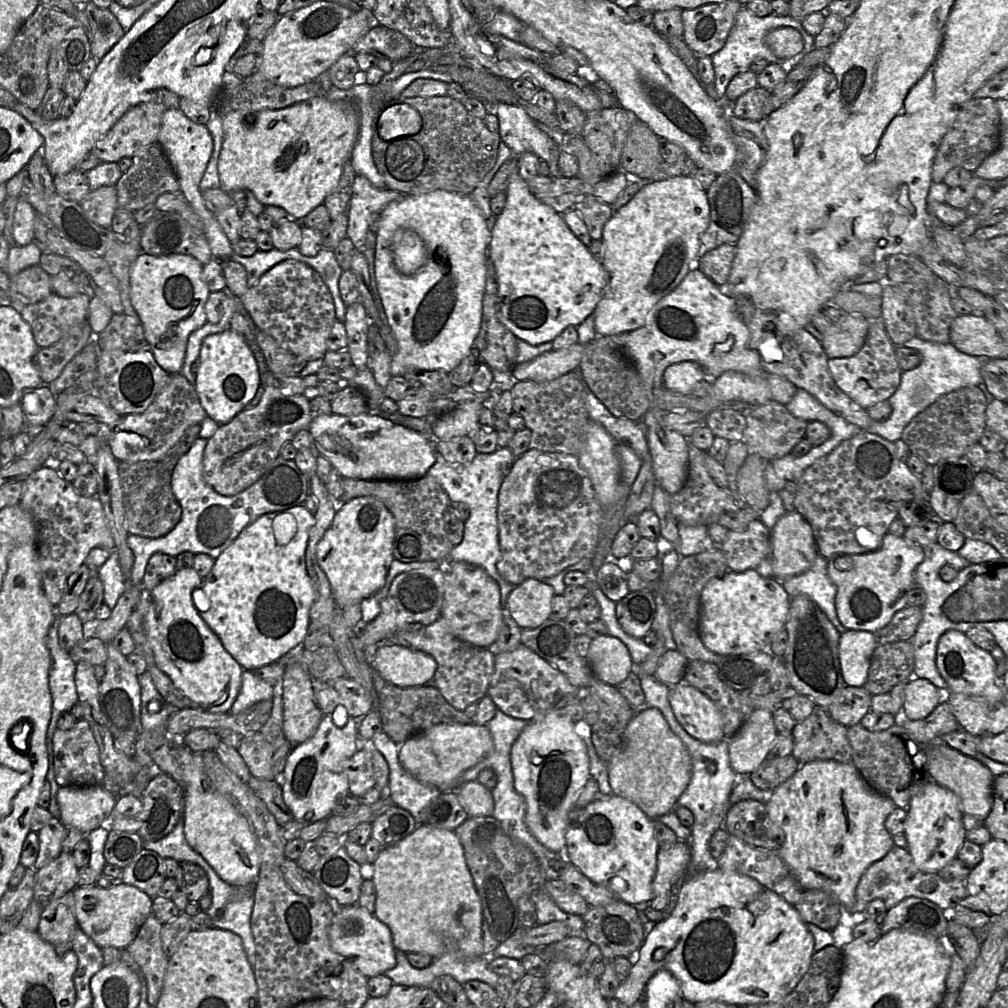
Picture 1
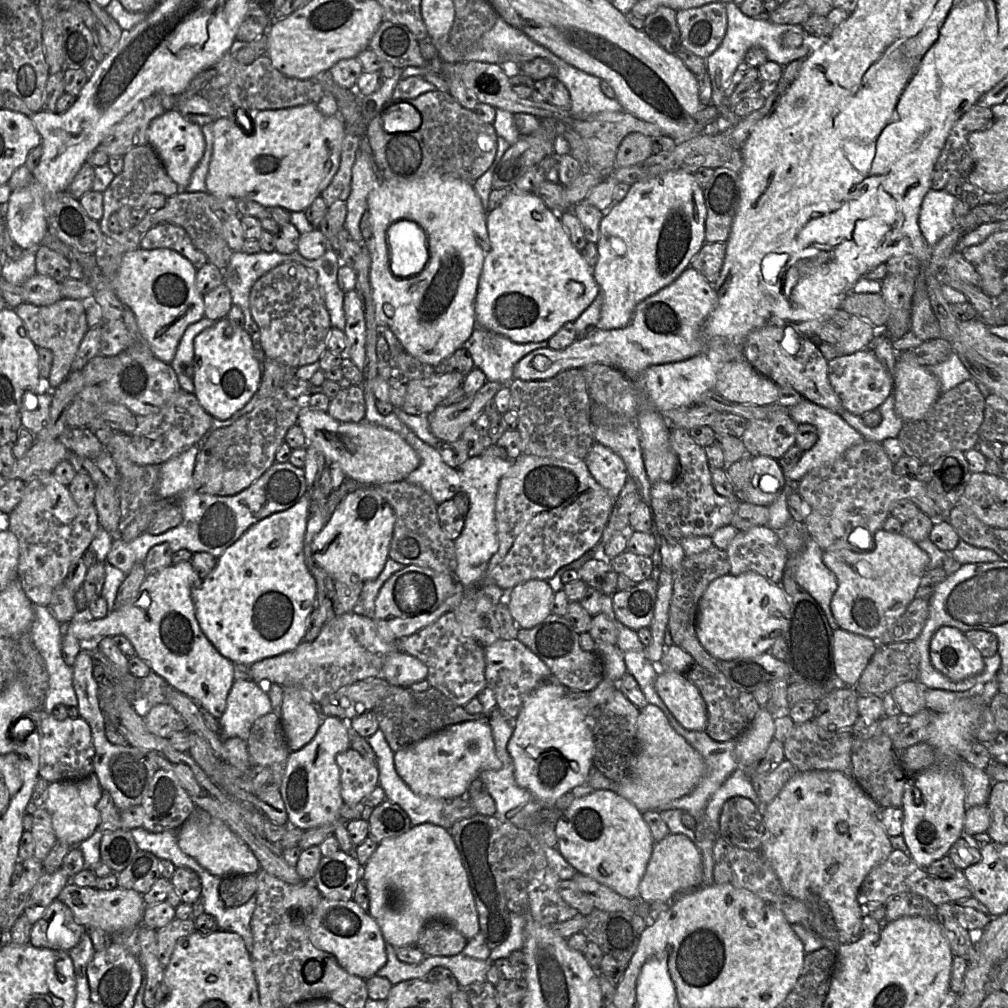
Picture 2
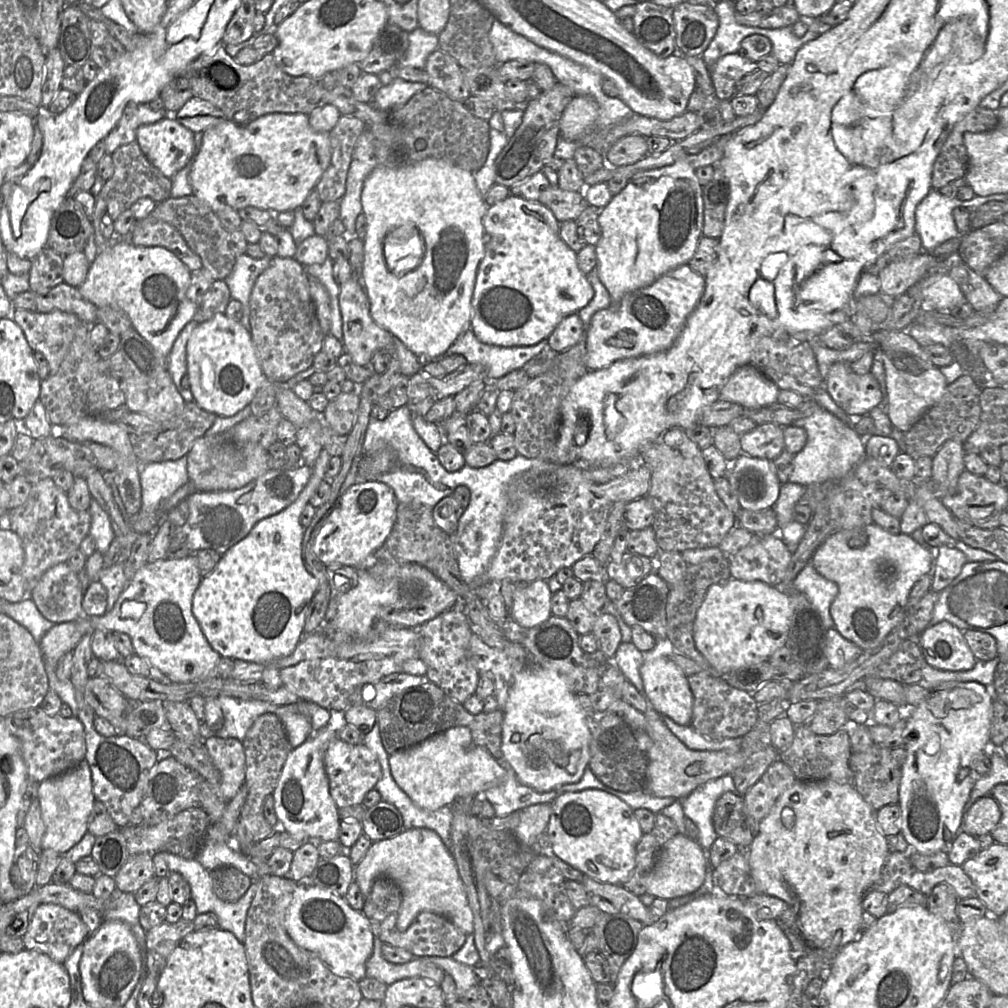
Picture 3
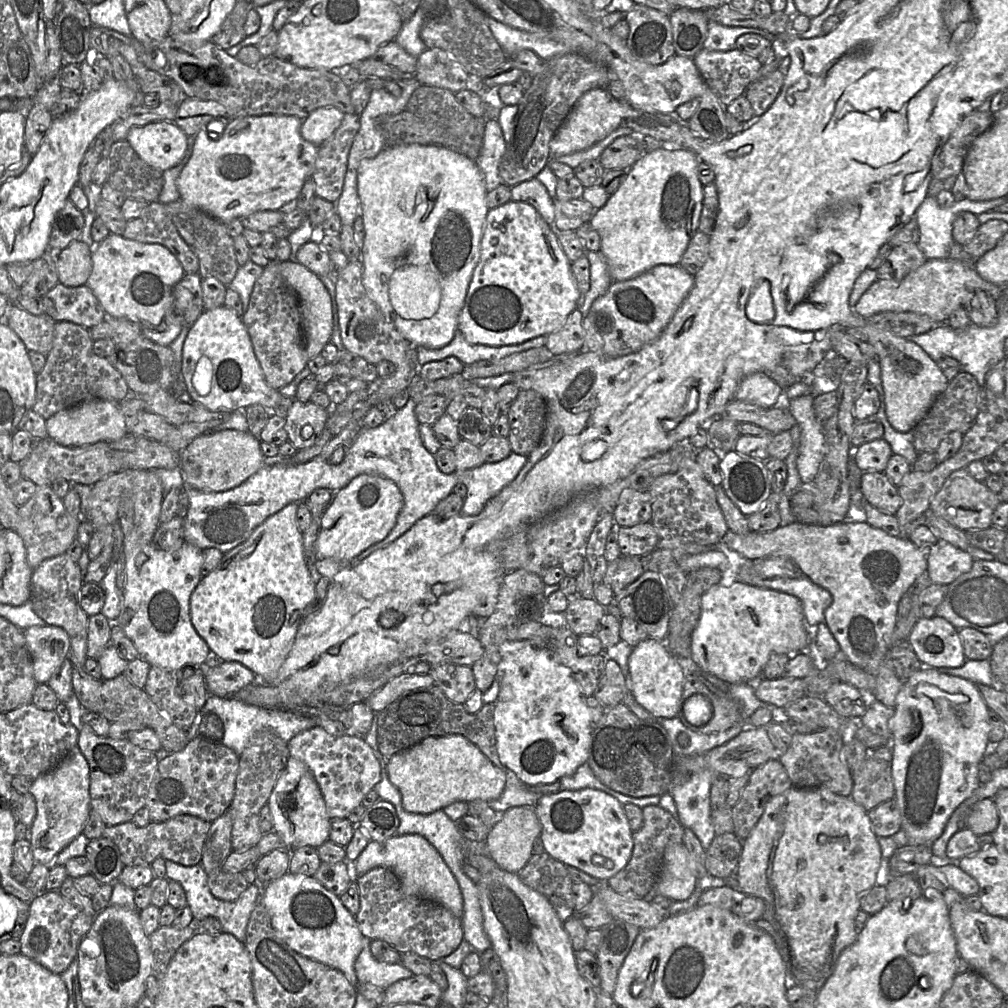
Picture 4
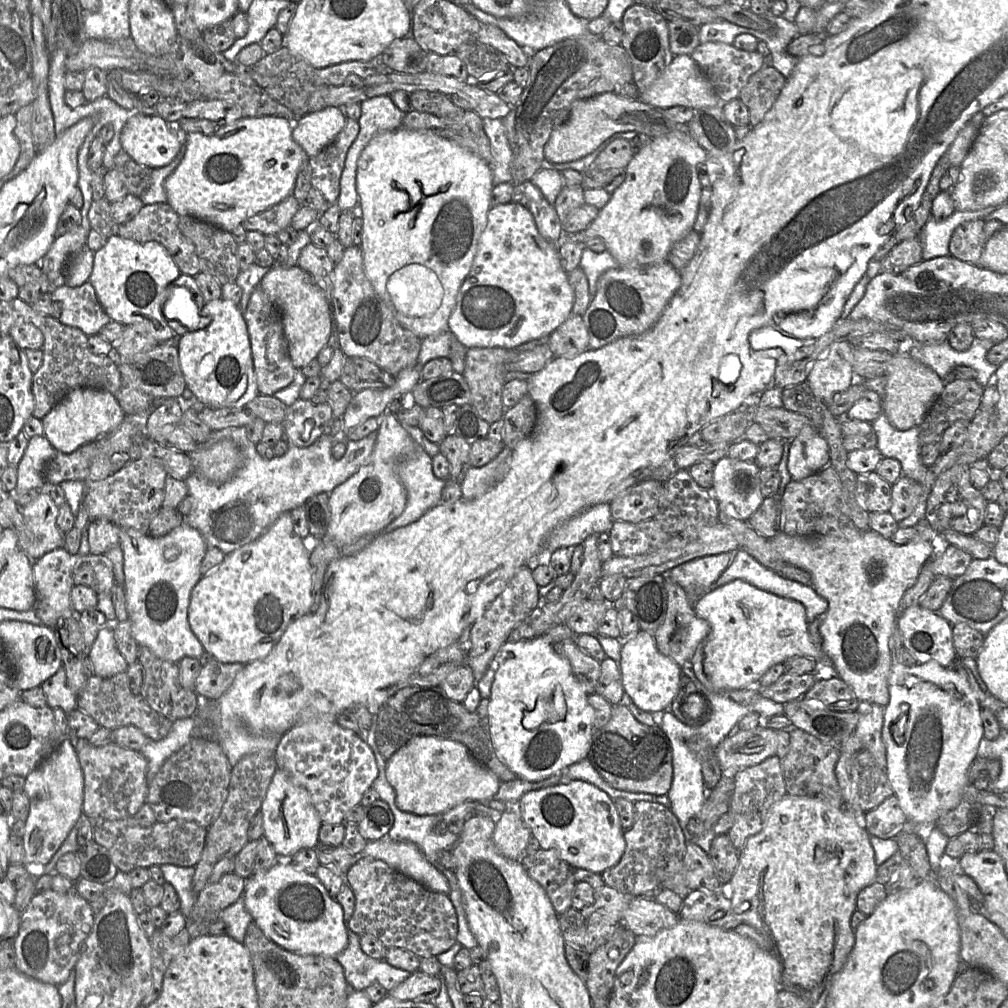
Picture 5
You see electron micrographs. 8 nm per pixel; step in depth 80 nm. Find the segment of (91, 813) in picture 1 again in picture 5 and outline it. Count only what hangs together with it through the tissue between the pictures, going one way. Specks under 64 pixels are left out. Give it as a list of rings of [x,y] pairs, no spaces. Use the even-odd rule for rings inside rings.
[[[70,738],[64,739],[59,747],[25,778],[23,790],[30,800],[30,812],[22,837],[25,850],[23,864],[45,865],[51,861],[84,815],[84,777],[75,741]]]

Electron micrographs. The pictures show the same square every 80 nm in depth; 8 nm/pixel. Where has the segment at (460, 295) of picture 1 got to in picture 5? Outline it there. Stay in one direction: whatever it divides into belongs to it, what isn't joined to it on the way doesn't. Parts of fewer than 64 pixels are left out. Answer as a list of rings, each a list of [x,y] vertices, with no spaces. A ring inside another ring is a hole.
[[[399,128],[376,135],[362,151],[357,163],[356,189],[358,212],[363,220],[363,236],[360,248],[367,278],[395,318],[421,339],[439,335],[449,330],[448,320],[456,303],[459,289],[470,272],[480,236],[487,223],[490,197],[493,189],[492,167],[481,157],[448,139],[431,132],[411,131]]]

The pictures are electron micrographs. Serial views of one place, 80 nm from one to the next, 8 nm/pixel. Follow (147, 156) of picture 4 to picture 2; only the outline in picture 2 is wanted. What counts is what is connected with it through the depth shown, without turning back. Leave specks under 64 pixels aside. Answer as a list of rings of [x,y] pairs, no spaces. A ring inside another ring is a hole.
[[[177,109],[167,110],[153,119],[146,131],[148,145],[158,154],[166,173],[176,182],[178,192],[183,192],[189,184],[194,168],[205,150],[205,139],[200,126],[188,122]]]

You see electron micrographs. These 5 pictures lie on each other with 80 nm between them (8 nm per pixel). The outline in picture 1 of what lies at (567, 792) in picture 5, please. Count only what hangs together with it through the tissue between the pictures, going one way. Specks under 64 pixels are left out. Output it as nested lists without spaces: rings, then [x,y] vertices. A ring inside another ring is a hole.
[[[614,794],[594,799],[576,818],[571,819],[565,839],[567,861],[591,881],[608,888],[617,900],[637,909],[649,905],[653,898],[652,881],[660,848],[654,834],[653,819],[638,806]]]

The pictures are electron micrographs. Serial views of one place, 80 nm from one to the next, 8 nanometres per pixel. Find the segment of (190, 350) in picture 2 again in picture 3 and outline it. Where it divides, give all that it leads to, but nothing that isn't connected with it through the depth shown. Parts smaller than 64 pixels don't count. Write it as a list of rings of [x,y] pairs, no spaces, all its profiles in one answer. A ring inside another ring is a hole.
[[[198,321],[187,322],[177,335],[169,355],[167,357],[167,370],[171,375],[172,381],[185,402],[193,401],[193,395],[189,388],[182,388],[181,379],[187,372],[186,344],[193,329],[198,325]]]

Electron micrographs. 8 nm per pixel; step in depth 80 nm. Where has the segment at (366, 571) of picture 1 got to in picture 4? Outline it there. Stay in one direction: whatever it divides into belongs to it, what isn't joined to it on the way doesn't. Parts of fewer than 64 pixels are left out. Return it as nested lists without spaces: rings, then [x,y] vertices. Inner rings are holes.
[[[371,474],[354,477],[348,484],[334,492],[331,502],[322,515],[321,527],[315,541],[317,557],[349,561],[350,564],[354,564],[355,557],[387,536],[395,525],[402,506],[403,495],[393,481]]]

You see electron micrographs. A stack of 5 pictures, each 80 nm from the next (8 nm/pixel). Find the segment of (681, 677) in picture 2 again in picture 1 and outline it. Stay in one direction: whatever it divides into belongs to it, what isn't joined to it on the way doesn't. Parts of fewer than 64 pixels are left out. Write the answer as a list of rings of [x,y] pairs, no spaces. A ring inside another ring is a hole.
[[[683,681],[669,686],[668,699],[677,721],[693,738],[705,743],[724,739],[722,715],[700,690]]]

